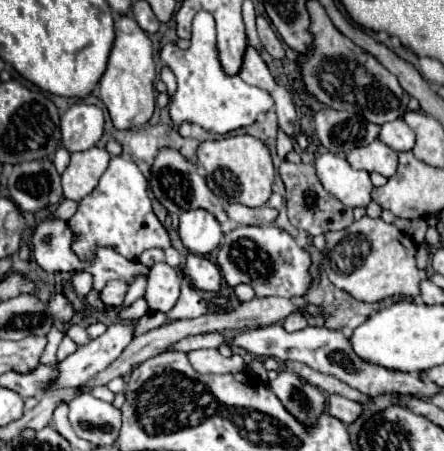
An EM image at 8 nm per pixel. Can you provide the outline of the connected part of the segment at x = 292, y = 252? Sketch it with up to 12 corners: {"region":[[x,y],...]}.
{"region":[[239,225],[217,253],[223,279],[257,297],[301,297],[311,257],[275,225]]}

